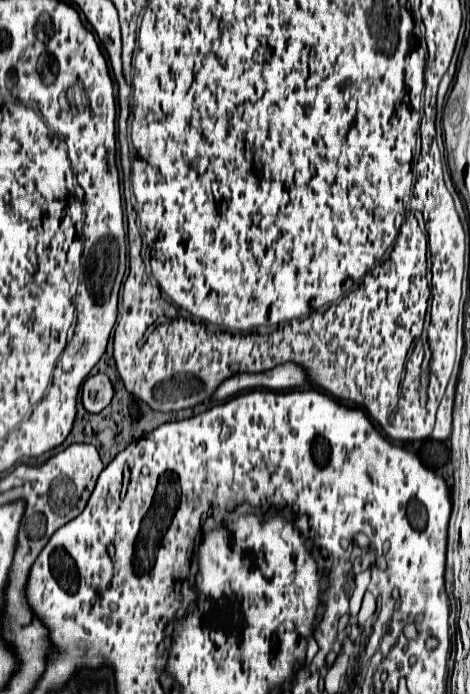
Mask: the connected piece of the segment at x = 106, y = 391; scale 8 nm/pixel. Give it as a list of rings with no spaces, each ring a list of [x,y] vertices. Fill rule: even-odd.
[[[106,374],[90,376],[82,386],[82,404],[88,412],[102,412],[114,396],[114,386]]]

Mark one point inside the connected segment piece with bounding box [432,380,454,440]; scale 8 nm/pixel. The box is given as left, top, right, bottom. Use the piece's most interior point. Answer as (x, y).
(443, 427)

